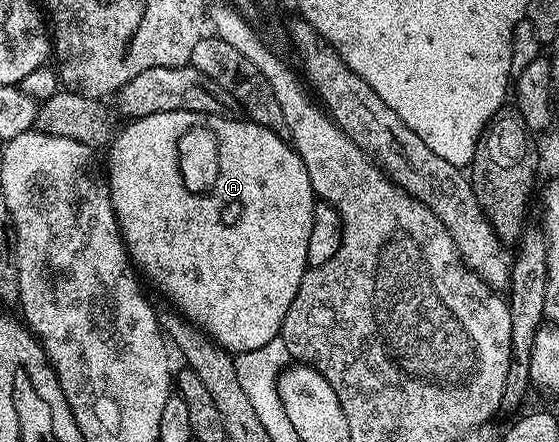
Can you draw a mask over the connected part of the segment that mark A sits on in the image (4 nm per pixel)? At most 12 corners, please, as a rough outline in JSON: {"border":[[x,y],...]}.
{"border":[[249,118],[129,121],[104,164],[147,285],[279,339],[316,199]]}

